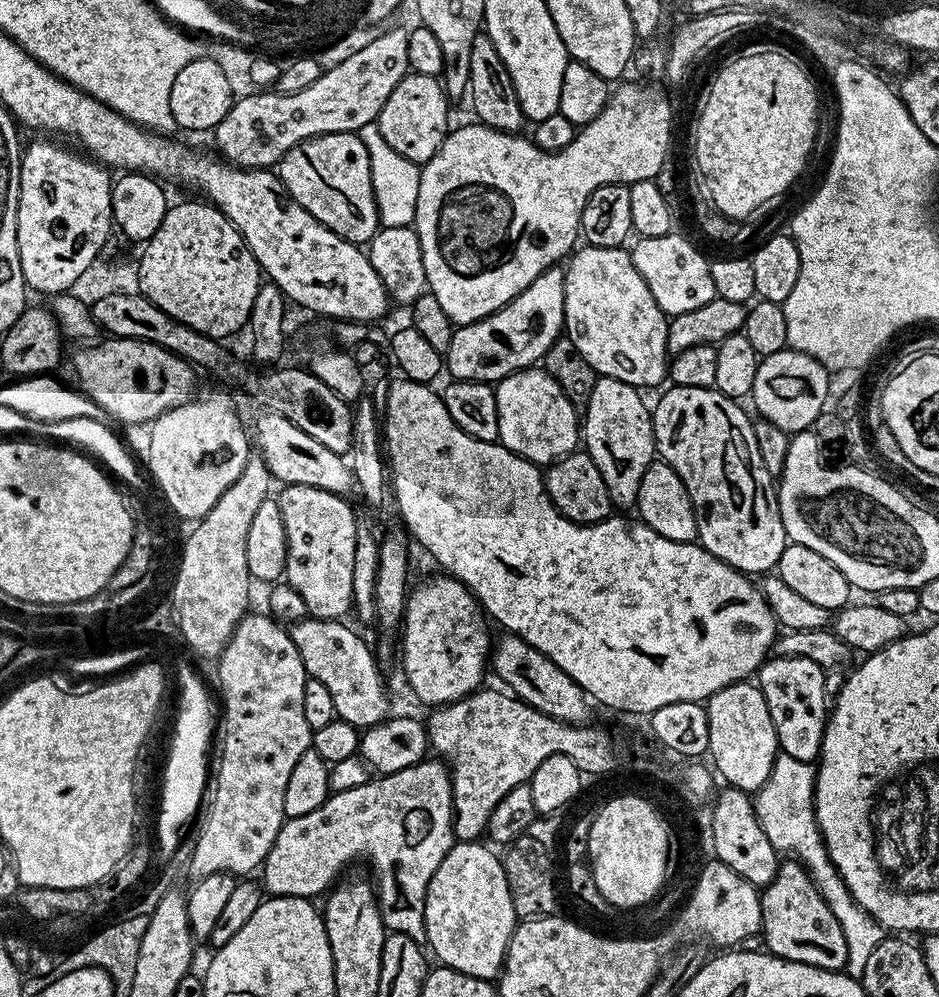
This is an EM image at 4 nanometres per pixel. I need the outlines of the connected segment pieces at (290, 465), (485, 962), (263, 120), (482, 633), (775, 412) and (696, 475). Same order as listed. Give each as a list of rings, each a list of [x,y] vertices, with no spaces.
[[[260,410],[252,424],[250,420],[250,440],[255,451],[266,462],[273,481],[281,485],[314,486],[318,490],[326,490],[343,497],[347,497],[348,491],[357,487],[352,465],[343,455],[326,449],[317,439],[294,426],[281,413]]]
[[[456,842],[445,854],[434,878],[428,883],[424,899],[424,934],[427,947],[437,956],[439,963],[462,974],[470,974],[479,980],[495,981],[499,977],[504,961],[508,958],[508,947],[518,923],[514,902],[506,882],[501,857],[496,856],[480,842]]]
[[[407,27],[384,30],[370,46],[363,47],[358,54],[351,55],[339,66],[323,71],[313,86],[306,87],[297,94],[286,95],[275,90],[260,90],[241,99],[239,97],[233,101],[231,110],[222,118],[222,122],[212,131],[212,138],[222,152],[221,157],[236,167],[266,170],[275,167],[293,146],[310,137],[324,133],[359,133],[362,126],[377,123],[382,106],[386,106],[386,98],[394,94],[394,86],[398,86],[398,82],[409,75],[408,34]]]
[[[447,574],[439,575],[432,576],[421,584],[411,585],[408,605],[404,608],[402,621],[402,652],[404,648],[404,660],[412,667],[408,684],[422,703],[432,704],[431,706],[452,704],[455,700],[463,700],[464,697],[472,695],[485,683],[484,671],[487,668],[489,671],[490,668],[489,621],[485,613],[476,597],[469,592],[462,581],[455,580],[453,576]]]
[[[791,350],[770,354],[756,365],[750,403],[760,411],[759,419],[768,420],[778,426],[778,430],[789,434],[807,432],[815,425],[820,413],[825,411],[827,378],[829,379],[822,365],[806,354]]]
[[[672,386],[669,389],[669,392],[661,395],[655,410],[651,412],[652,433],[659,459],[675,470],[690,494],[700,547],[745,574],[771,573],[782,558],[782,550],[789,539],[780,517],[778,488],[773,473],[768,472],[762,462],[752,429],[753,421],[748,420],[737,401],[723,396],[715,387]]]

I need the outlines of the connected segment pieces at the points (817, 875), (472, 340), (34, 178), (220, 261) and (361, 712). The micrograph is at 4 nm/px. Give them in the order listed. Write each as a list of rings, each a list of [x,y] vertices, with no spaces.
[[[783,754],[777,755],[770,778],[762,785],[760,791],[755,793],[756,816],[773,847],[782,854],[797,854],[812,880],[822,889],[825,900],[836,902],[840,892],[845,891],[844,879],[832,865],[828,856],[828,846],[824,843],[824,837],[820,835],[816,823],[816,774],[817,769],[812,764],[798,762],[798,758],[790,758]]]
[[[557,266],[547,268],[522,294],[518,294],[506,306],[502,306],[494,314],[482,318],[473,324],[461,324],[450,338],[450,346],[446,353],[446,372],[452,380],[482,380],[499,382],[503,376],[518,372],[522,368],[533,367],[539,356],[548,356],[552,345],[561,339],[564,332],[564,268]]]
[[[40,138],[44,140],[36,140],[32,145],[23,149],[20,158],[20,197],[18,198],[18,222],[16,223],[16,233],[18,234],[18,254],[20,255],[20,265],[22,266],[22,274],[24,275],[25,285],[29,289],[46,296],[63,295],[74,285],[78,279],[78,274],[86,270],[88,266],[98,260],[102,246],[113,235],[114,225],[112,223],[112,186],[113,177],[110,175],[107,167],[101,166],[99,163],[93,162],[91,159],[85,158],[83,155],[71,156],[68,152],[63,152],[60,148],[55,148],[51,144],[51,139]]]
[[[188,200],[185,204],[173,203],[166,218],[162,218],[162,226],[158,226],[155,234],[143,245],[144,253],[138,256],[139,294],[178,323],[223,341],[224,336],[232,336],[240,327],[243,329],[247,325],[262,283],[262,273],[248,243],[229,216],[222,214],[213,204],[196,200]]]
[[[309,616],[295,621],[289,627],[289,636],[309,677],[330,691],[339,719],[361,730],[381,724],[386,719],[390,712],[388,692],[380,685],[381,669],[369,641],[367,644],[343,621],[320,620]]]

